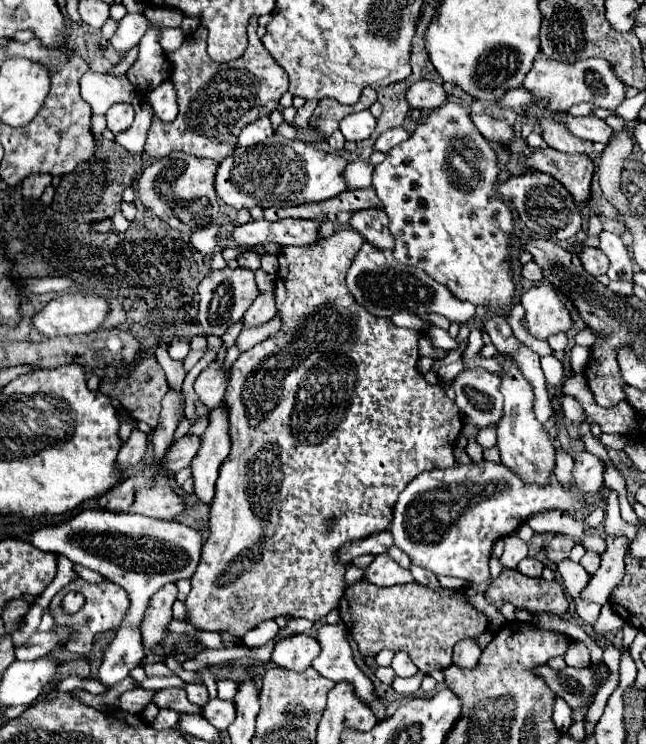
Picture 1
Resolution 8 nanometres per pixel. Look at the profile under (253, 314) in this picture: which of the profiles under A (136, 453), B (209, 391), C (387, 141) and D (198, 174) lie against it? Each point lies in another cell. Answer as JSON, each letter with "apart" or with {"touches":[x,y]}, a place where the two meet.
{"A":"apart","B":"apart","C":"apart","D":"apart"}

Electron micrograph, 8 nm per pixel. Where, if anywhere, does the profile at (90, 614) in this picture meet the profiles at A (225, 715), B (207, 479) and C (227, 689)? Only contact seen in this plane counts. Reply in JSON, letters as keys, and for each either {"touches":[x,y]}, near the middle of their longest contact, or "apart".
{"A":"apart","B":"apart","C":"apart"}

